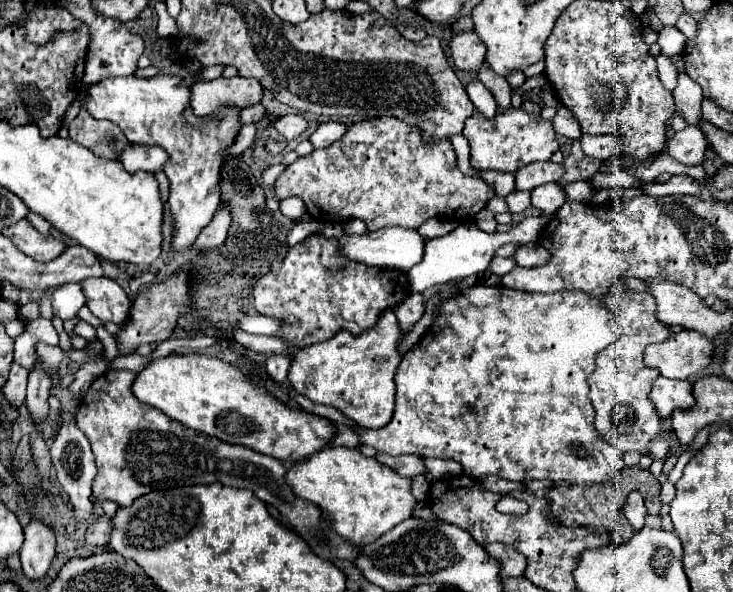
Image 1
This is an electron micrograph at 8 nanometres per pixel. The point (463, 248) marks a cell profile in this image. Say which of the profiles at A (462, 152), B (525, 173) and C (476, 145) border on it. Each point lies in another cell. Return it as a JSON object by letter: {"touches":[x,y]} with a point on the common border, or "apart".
{"A":"apart","B":"apart","C":"apart"}

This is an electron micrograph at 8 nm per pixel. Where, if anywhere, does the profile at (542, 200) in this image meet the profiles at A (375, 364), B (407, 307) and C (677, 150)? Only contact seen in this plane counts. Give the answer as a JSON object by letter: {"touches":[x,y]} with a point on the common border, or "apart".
{"A":"apart","B":"apart","C":"apart"}

